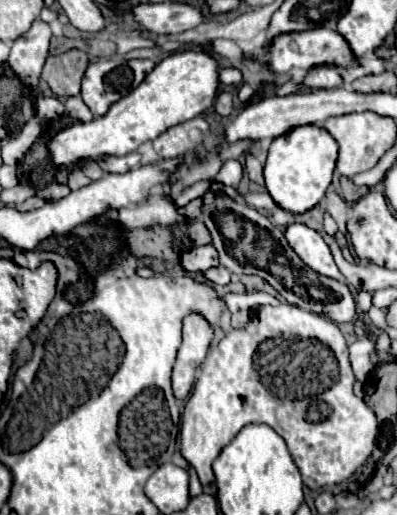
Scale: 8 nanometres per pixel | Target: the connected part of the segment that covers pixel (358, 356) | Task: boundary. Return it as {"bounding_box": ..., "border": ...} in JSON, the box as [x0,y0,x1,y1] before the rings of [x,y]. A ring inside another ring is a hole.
{"bounding_box":[349,337,375,381],"border":[[[365,337],[365,339],[357,339],[353,345],[349,345],[349,361],[351,361],[353,373],[359,381],[365,381],[373,369],[371,353],[375,349],[375,341]]]}

